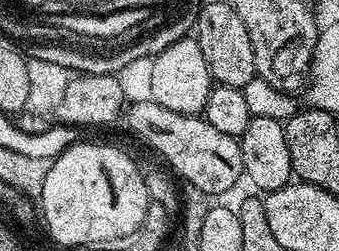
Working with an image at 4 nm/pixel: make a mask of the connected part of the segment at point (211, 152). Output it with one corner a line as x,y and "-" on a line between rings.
152,99
133,103
128,108
127,117
128,113
130,129
147,146
154,147
166,159
164,162
182,175
185,183
195,185
195,189
202,191
206,197
218,197
244,176
240,142
232,135
219,133
219,129
201,115
171,113
171,109
163,109
163,105
154,103

